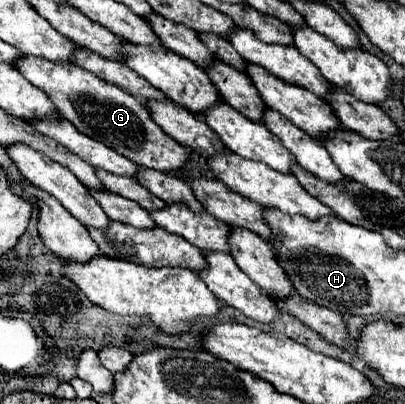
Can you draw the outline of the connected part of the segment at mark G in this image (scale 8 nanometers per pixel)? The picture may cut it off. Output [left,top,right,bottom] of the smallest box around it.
[17,57,189,173]

